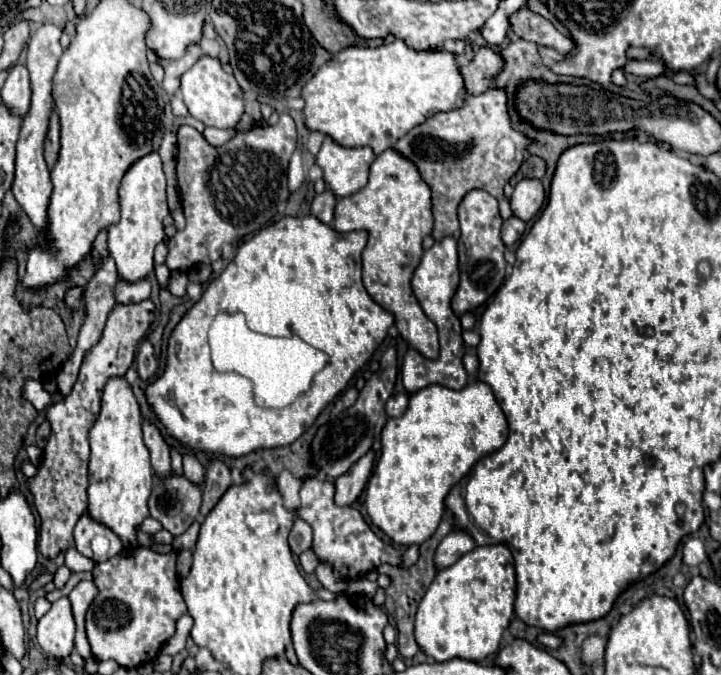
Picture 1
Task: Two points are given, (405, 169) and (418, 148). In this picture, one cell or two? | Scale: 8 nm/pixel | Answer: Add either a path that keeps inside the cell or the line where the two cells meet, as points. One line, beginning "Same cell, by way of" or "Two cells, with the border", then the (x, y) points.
Two cells, with the border (393, 147), (397, 149), (397, 152), (403, 154), (405, 158), (415, 161), (421, 176), (424, 176), (425, 182), (431, 187), (434, 216)

